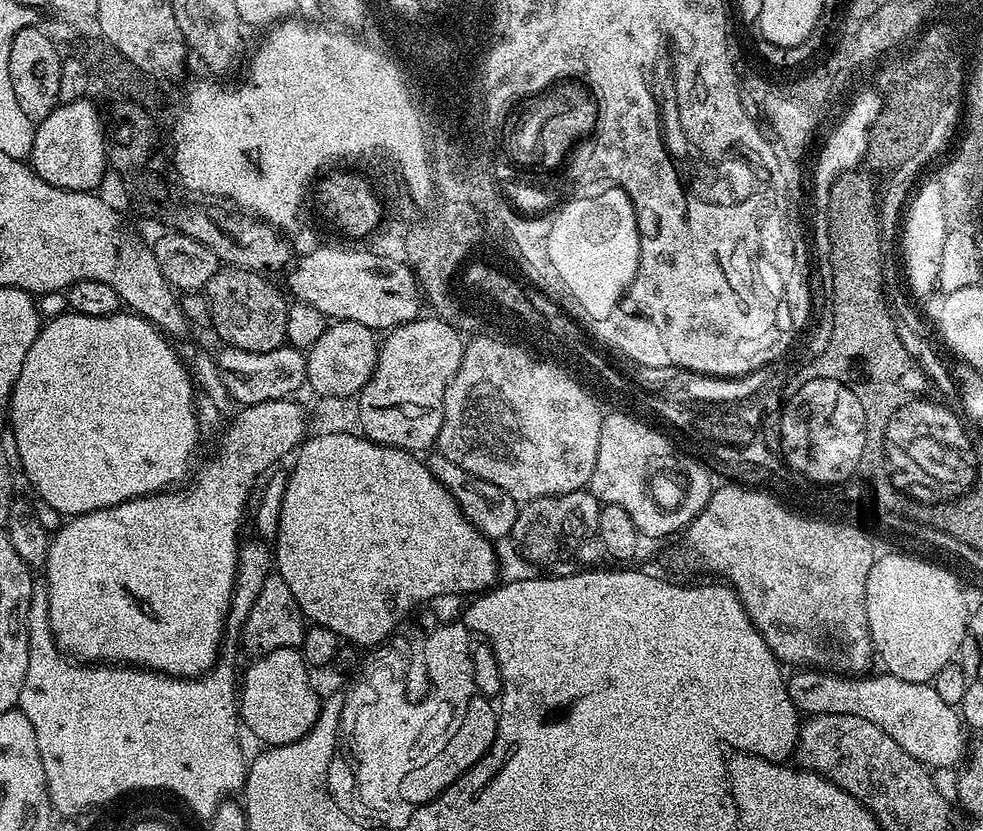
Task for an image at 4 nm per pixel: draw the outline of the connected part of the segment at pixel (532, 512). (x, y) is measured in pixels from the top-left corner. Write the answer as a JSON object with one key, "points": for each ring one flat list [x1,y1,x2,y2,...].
{"points":[[590,490,534,498,521,503,518,518,514,518,511,543,516,543,521,558,532,564,556,564,567,556,568,559,575,557,578,546,596,535,601,507,600,499]]}

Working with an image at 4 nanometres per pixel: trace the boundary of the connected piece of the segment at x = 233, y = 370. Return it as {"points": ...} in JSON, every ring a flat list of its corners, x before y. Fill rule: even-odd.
{"points":[[231,346,221,347,214,359,226,390,237,405,247,406,271,400,287,400,308,383,308,357,301,349,285,346,269,352,247,352]]}

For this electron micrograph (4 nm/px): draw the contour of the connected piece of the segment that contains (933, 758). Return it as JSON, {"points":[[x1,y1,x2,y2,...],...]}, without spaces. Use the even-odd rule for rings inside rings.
{"points":[[796,670,793,672,796,673,793,676,791,673,787,677,790,702,794,702,796,709,805,717,818,714,854,714,858,718,866,718,866,722,874,722,874,726,886,730,886,734,890,734,890,738,894,738,894,742,898,742,898,746,902,746,902,750,906,754,910,754,919,764,932,770,952,767,955,769,965,759,964,735,966,735,966,729,964,722,953,705,942,702,938,690,931,683,906,682,902,678,887,674,879,674,880,676,835,674,836,676,831,676,831,671,828,670]]}

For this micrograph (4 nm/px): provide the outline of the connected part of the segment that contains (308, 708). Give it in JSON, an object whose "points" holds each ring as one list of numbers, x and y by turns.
{"points":[[299,647,276,649,272,653,257,655,252,661,253,664,245,672,243,669,242,683,238,688,238,716,243,727,247,731,249,728,264,746,298,742,298,738,305,736,320,717,322,696,321,693,316,693,316,688,312,685,310,665,305,662]]}

